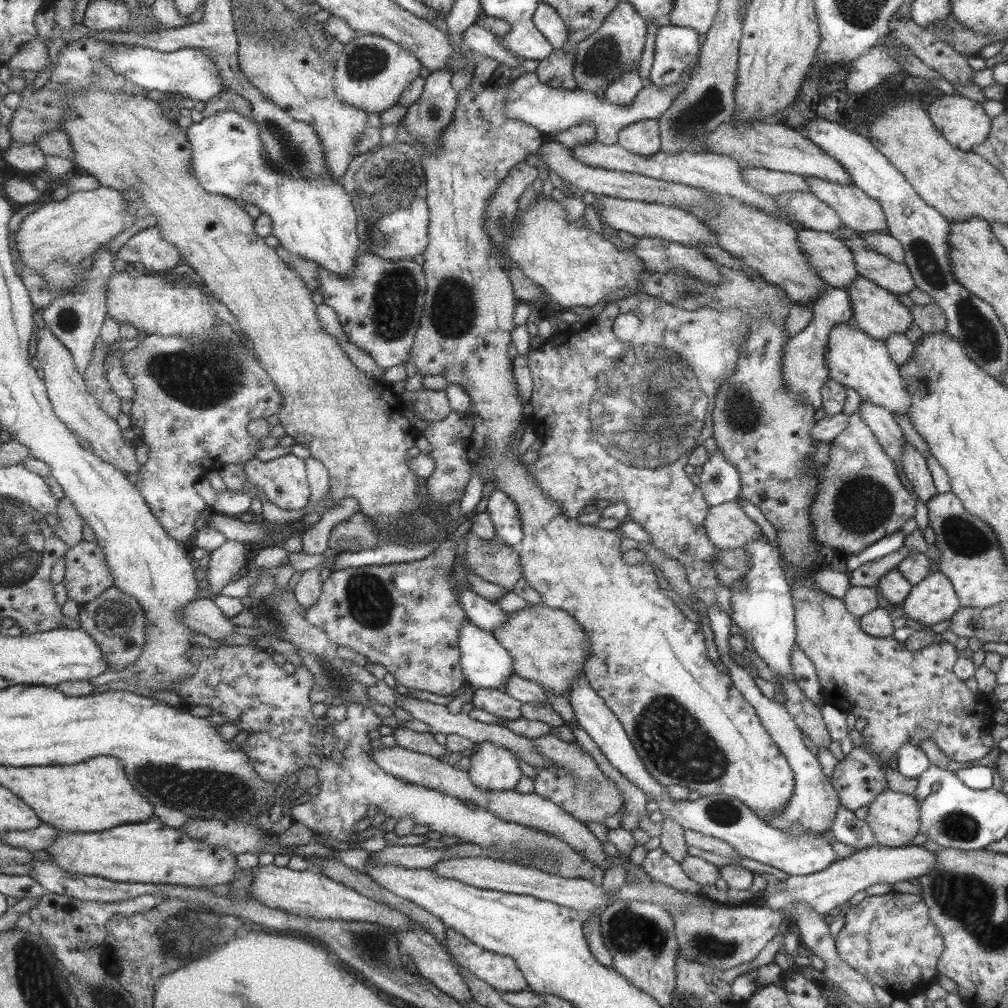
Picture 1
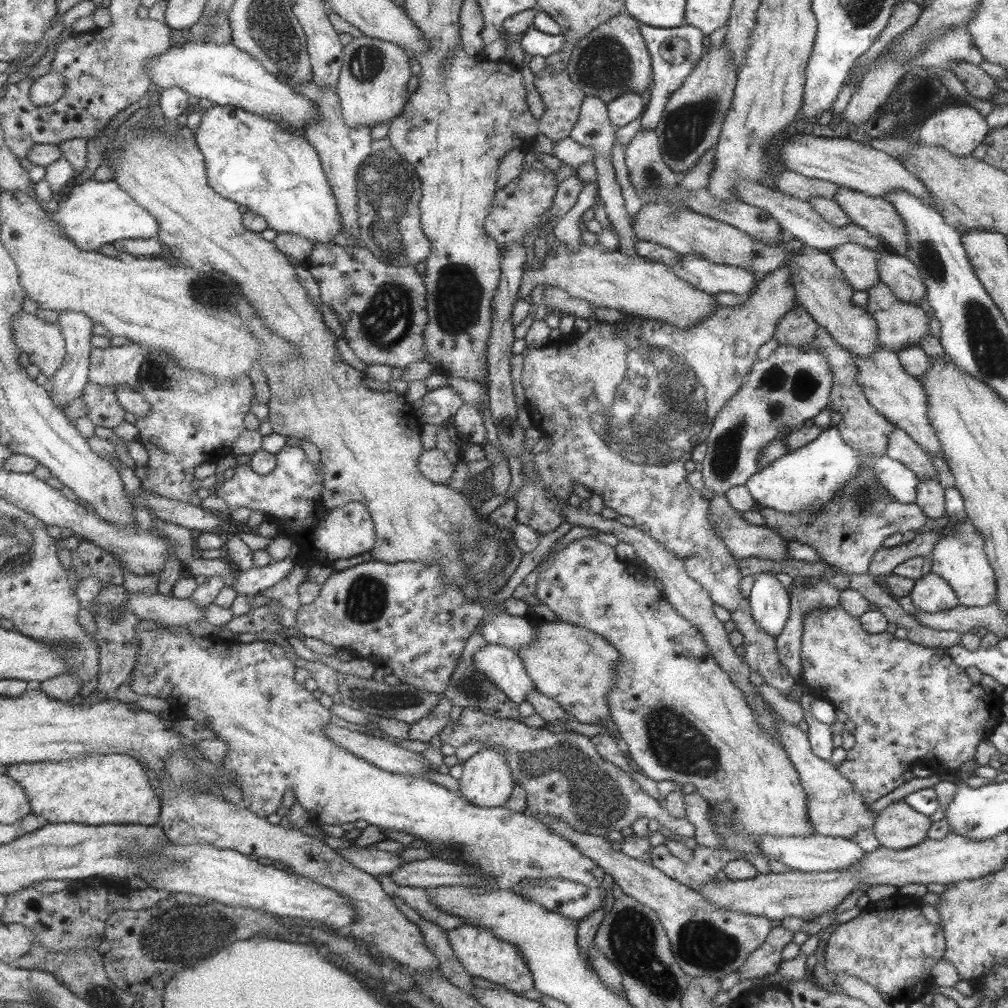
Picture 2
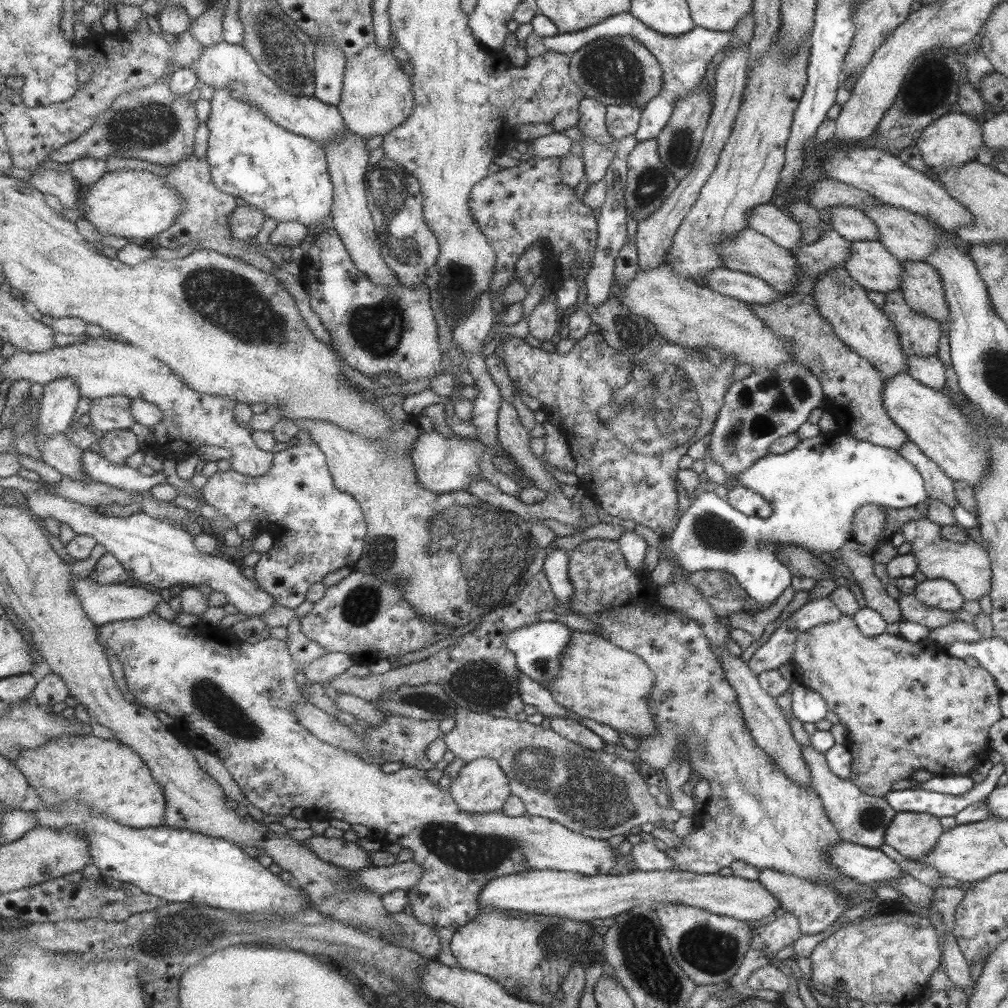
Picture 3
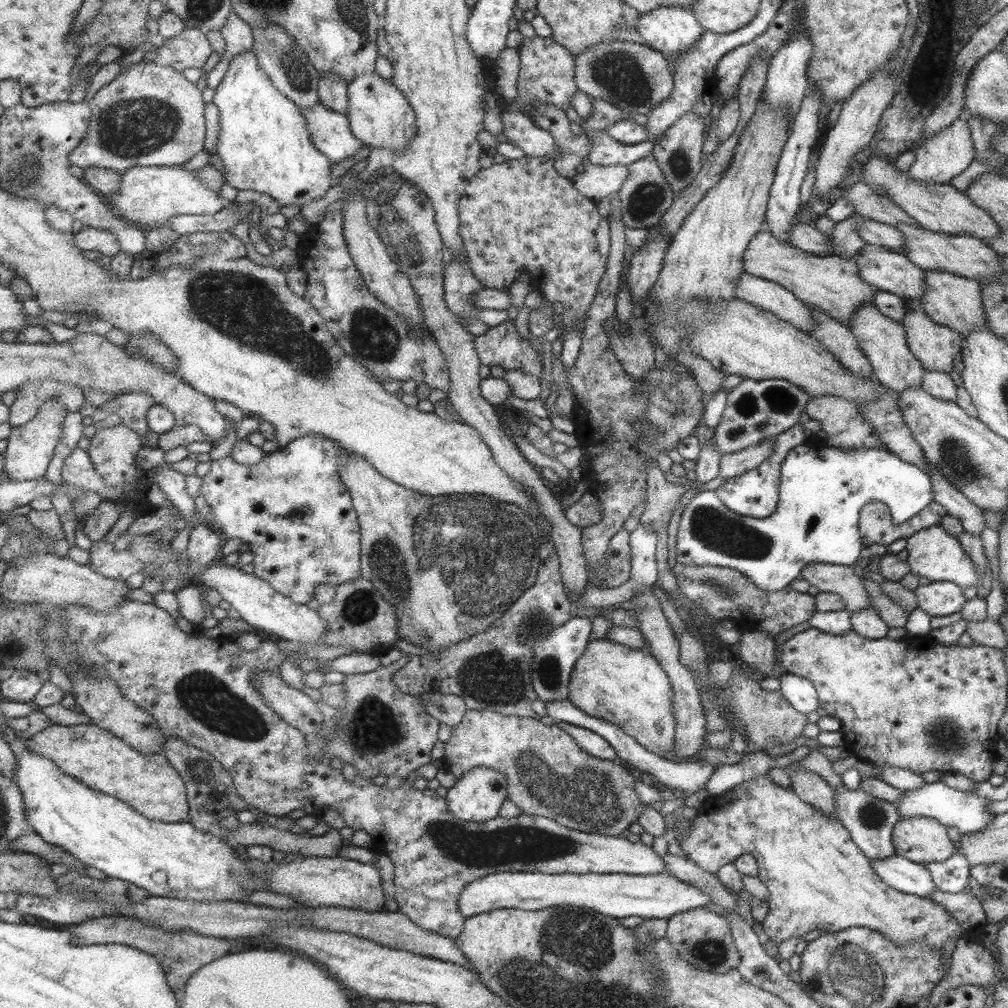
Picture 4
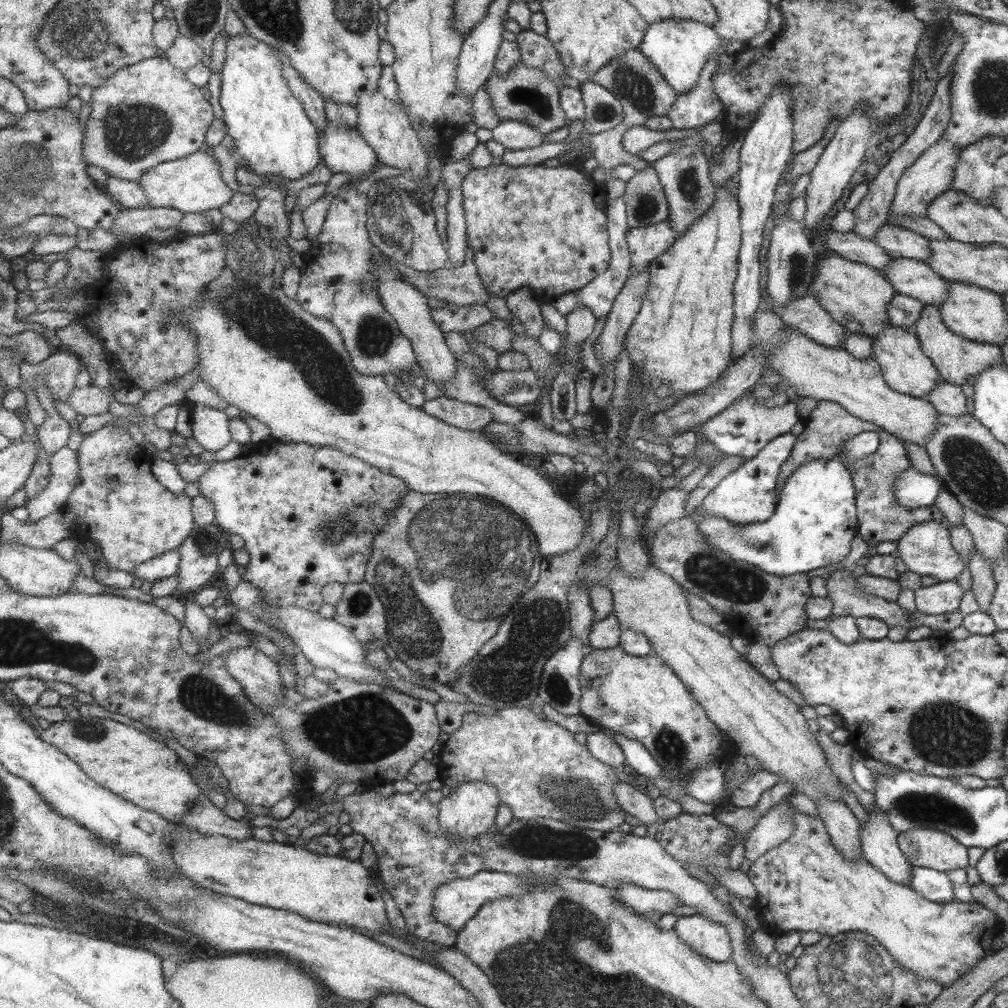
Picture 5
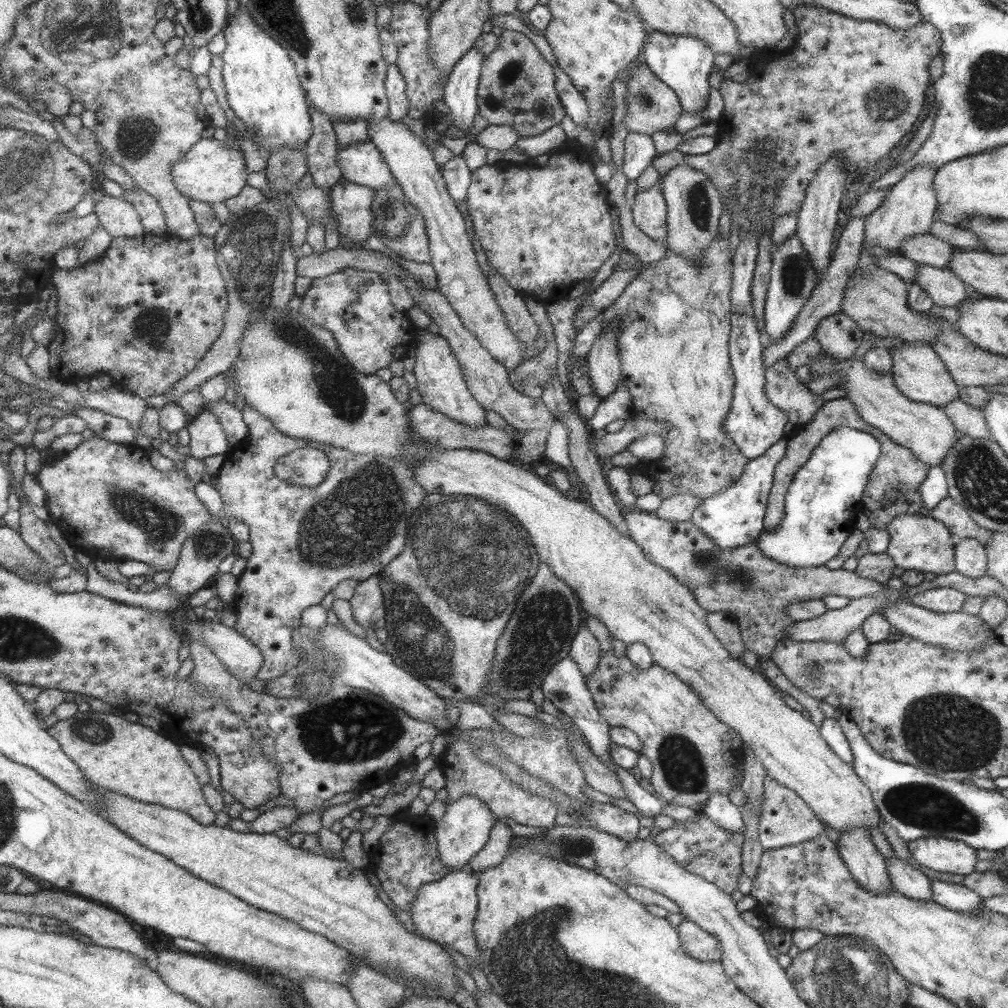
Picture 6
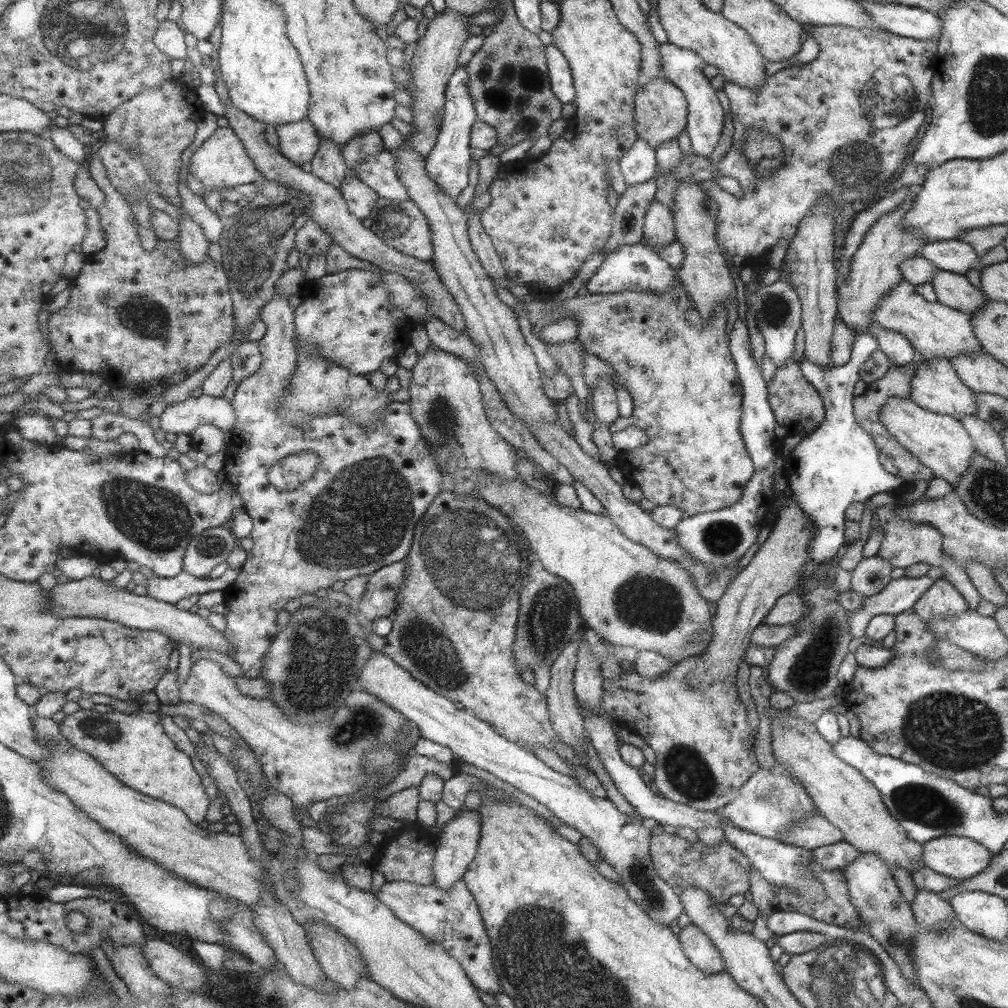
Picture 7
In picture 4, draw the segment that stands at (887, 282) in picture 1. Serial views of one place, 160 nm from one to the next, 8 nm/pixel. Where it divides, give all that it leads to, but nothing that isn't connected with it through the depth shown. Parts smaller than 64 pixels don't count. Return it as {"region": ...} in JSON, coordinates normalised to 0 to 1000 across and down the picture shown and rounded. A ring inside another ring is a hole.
{"region":[[[931,268],[918,269],[918,289],[913,294],[915,306],[928,321],[938,322],[958,333],[965,324],[974,324],[978,319],[974,306],[973,285],[969,278],[949,274],[947,271]]]}

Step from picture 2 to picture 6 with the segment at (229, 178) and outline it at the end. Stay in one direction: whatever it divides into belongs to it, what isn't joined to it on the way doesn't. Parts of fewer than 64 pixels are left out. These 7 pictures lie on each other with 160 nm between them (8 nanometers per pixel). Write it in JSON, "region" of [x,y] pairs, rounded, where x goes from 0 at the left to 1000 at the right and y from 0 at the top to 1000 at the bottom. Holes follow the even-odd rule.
{"region":[[[239,6],[233,19],[227,20],[221,32],[224,40],[224,47],[220,54],[222,56],[221,78],[225,84],[226,100],[233,110],[233,115],[241,120],[244,129],[250,133],[258,153],[266,158],[269,153],[282,145],[304,147],[311,135],[312,123],[308,114],[308,104],[304,98],[304,89],[301,88],[300,79],[288,52],[269,37],[264,29],[259,28],[253,18],[249,17],[249,13],[245,13],[245,9]]]}

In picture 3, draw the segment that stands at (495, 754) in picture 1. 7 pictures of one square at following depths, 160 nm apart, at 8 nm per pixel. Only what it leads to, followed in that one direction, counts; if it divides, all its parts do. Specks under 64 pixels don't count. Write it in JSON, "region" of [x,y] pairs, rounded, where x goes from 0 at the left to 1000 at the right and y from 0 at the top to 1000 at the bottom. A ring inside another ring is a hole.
{"region":[[[479,751],[461,757],[444,785],[456,805],[488,807],[498,804],[506,779],[494,755]]]}

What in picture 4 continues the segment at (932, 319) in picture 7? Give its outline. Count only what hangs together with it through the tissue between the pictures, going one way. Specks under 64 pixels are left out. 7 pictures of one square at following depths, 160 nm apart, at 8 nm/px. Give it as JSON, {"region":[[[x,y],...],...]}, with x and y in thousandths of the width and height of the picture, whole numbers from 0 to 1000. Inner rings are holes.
{"region":[[[758,226],[741,244],[737,252],[736,270],[773,282],[779,288],[785,289],[791,298],[811,305],[837,324],[841,323],[852,305],[858,301],[865,301],[869,289],[854,277],[846,256],[824,252],[813,255],[797,250],[796,247],[786,245],[783,241],[777,241]]]}

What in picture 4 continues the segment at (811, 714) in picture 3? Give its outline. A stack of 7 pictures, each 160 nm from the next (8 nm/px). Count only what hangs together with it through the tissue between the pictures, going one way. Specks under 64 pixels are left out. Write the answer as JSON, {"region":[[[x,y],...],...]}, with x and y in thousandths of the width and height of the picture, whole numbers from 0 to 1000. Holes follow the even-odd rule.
{"region":[[[777,667],[772,672],[774,681],[773,688],[793,708],[803,708],[811,704],[811,688],[807,680],[798,673]]]}

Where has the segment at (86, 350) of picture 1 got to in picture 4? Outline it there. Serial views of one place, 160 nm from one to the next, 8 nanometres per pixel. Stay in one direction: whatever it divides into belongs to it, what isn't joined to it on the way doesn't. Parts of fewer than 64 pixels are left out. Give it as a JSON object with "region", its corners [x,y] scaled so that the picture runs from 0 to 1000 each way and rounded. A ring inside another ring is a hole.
{"region":[[[57,394],[49,396],[43,404],[40,405],[38,413],[31,417],[31,420],[19,424],[12,425],[5,449],[5,472],[9,477],[17,476],[37,476],[48,468],[56,443],[60,440],[61,428],[63,427],[64,416],[66,416],[68,408],[64,405],[64,400]]]}

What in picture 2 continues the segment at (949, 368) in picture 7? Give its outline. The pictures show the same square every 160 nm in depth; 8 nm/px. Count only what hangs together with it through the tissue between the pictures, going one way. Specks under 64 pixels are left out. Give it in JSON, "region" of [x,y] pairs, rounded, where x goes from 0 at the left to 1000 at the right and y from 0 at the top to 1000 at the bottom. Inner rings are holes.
{"region":[[[795,243],[793,248],[788,248],[777,263],[780,266],[787,266],[784,274],[784,282],[787,282],[789,290],[789,302],[792,302],[821,332],[842,351],[848,353],[860,353],[864,348],[872,347],[870,318],[866,316],[858,307],[852,306],[844,299],[846,286],[837,277],[836,269],[827,262],[825,255],[820,250],[813,247]]]}

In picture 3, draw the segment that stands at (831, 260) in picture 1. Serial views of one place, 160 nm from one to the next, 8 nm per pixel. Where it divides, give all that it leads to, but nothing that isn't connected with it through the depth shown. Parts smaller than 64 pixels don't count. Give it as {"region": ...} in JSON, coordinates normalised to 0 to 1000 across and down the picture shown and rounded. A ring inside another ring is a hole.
{"region":[[[871,238],[843,240],[842,254],[835,265],[860,289],[866,288],[878,292],[879,290],[894,288],[895,263]]]}

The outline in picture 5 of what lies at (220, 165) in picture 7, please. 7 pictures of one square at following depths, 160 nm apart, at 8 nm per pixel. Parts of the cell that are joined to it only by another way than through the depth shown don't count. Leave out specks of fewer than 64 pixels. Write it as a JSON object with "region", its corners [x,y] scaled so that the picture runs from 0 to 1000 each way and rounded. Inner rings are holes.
{"region":[[[195,150],[180,159],[157,163],[146,170],[137,182],[142,186],[147,196],[147,204],[154,206],[175,206],[183,213],[201,211],[219,206],[232,196],[229,187],[221,181],[217,162],[204,151]]]}

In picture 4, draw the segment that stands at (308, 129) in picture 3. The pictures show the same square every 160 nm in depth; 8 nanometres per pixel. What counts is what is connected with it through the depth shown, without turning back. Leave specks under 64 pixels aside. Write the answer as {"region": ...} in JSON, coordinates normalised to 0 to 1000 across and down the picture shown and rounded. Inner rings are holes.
{"region":[[[313,102],[310,107],[299,108],[313,147],[318,150],[328,163],[350,155],[359,146],[359,141],[348,133],[341,113],[326,109],[318,102]]]}

